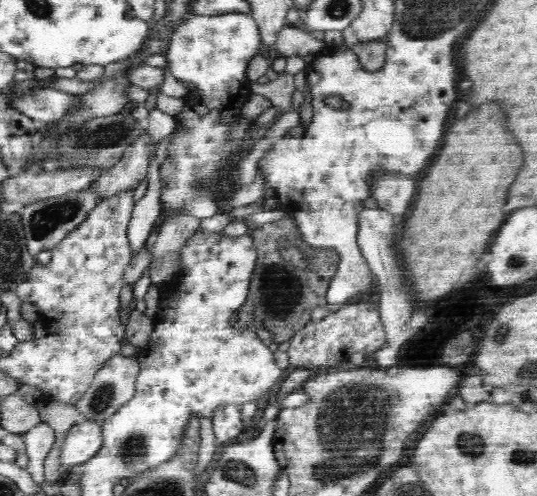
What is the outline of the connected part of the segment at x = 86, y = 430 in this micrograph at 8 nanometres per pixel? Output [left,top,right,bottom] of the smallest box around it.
[60,419,102,472]

